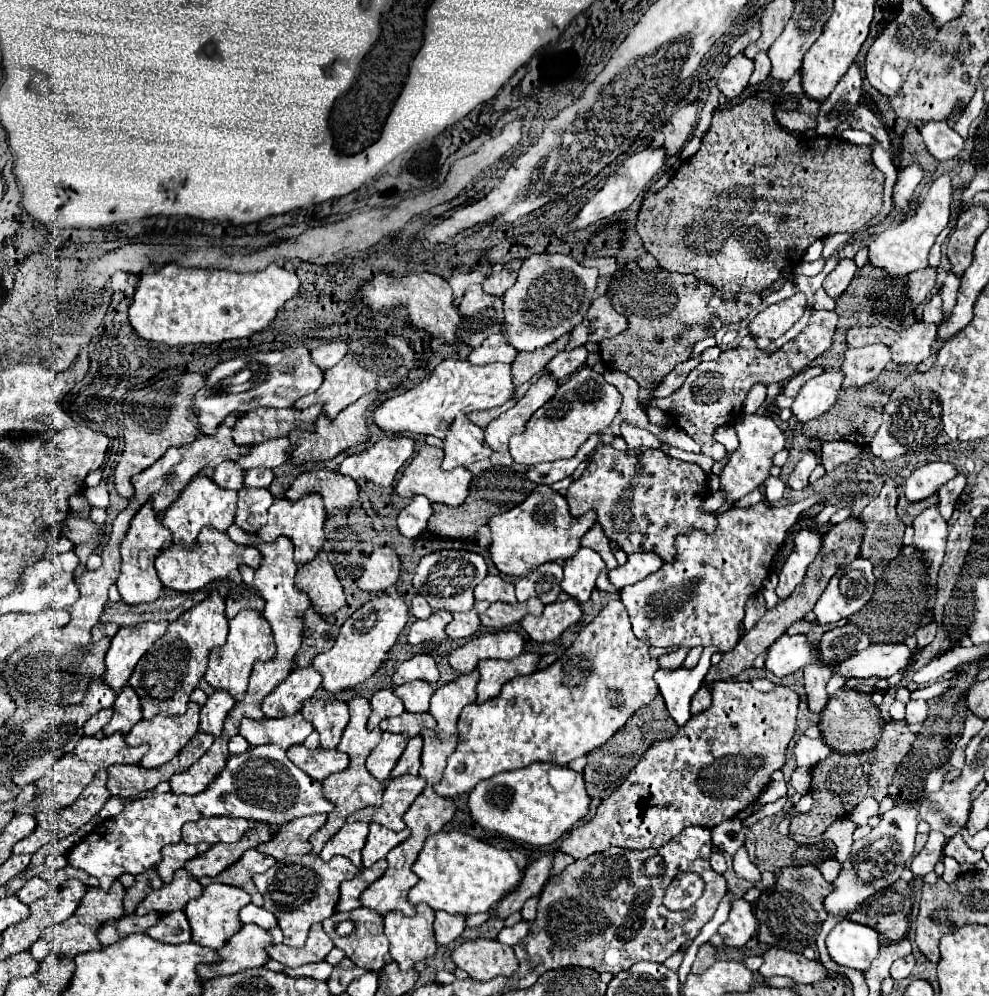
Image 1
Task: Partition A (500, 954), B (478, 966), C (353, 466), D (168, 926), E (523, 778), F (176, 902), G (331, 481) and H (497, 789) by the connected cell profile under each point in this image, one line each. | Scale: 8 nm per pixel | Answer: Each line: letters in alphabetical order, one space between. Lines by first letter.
A B
C
D
E H
F
G

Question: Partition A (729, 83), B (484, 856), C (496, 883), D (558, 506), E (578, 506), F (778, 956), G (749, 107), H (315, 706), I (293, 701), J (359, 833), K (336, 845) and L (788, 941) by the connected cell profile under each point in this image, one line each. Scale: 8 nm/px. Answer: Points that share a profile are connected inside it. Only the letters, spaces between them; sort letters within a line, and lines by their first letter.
A
B C
D
E
F
G
H
I
J K
L

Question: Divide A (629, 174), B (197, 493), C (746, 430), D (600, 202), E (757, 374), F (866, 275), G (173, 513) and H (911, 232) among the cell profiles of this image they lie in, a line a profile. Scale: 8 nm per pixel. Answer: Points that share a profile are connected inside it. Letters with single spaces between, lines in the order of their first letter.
A D
B G
C
E
F
H

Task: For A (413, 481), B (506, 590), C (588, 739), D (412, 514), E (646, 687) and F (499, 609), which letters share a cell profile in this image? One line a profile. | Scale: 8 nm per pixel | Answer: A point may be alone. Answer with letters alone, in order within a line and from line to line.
A
B
C E
D
F

